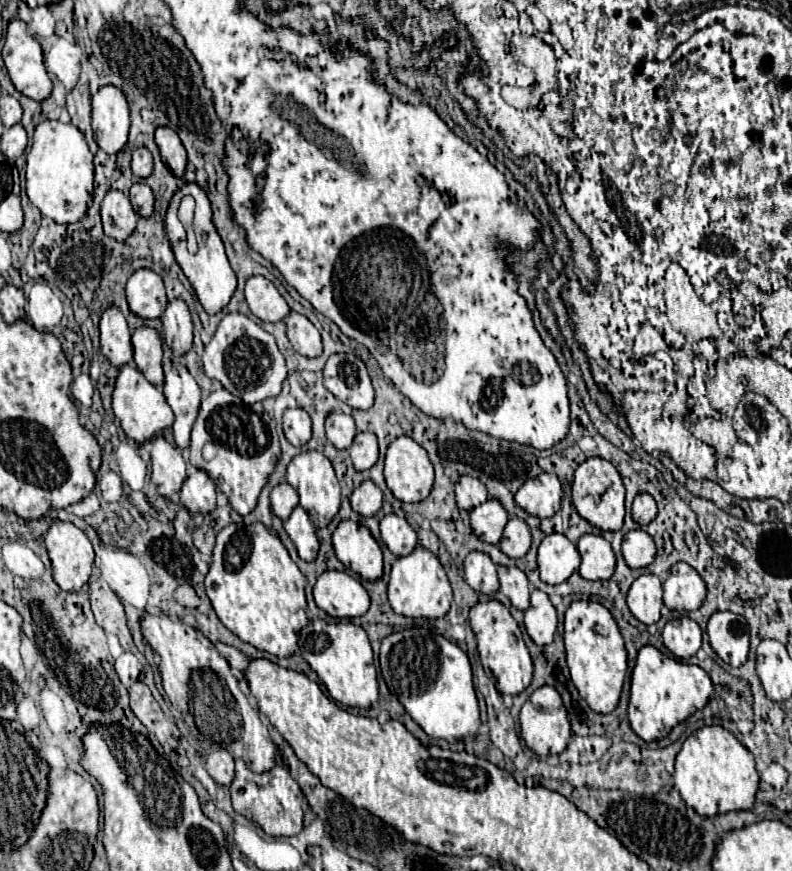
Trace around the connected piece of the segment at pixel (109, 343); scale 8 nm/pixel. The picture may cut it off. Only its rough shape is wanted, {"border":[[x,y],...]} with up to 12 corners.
{"border":[[119,307],[99,321],[101,353],[121,367],[133,361],[131,331]]}

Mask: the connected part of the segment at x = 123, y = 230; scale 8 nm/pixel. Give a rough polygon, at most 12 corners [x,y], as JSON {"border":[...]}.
{"border":[[111,189],[101,203],[103,229],[123,241],[137,213],[131,201]]}

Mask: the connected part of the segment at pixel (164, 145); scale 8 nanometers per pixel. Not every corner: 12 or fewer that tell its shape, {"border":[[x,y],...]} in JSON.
{"border":[[157,127],[155,143],[175,177],[185,173],[187,153],[171,127]]}

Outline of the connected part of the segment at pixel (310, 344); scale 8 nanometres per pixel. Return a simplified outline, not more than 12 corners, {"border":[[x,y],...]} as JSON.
{"border":[[301,313],[285,319],[293,349],[319,357],[321,335]]}

